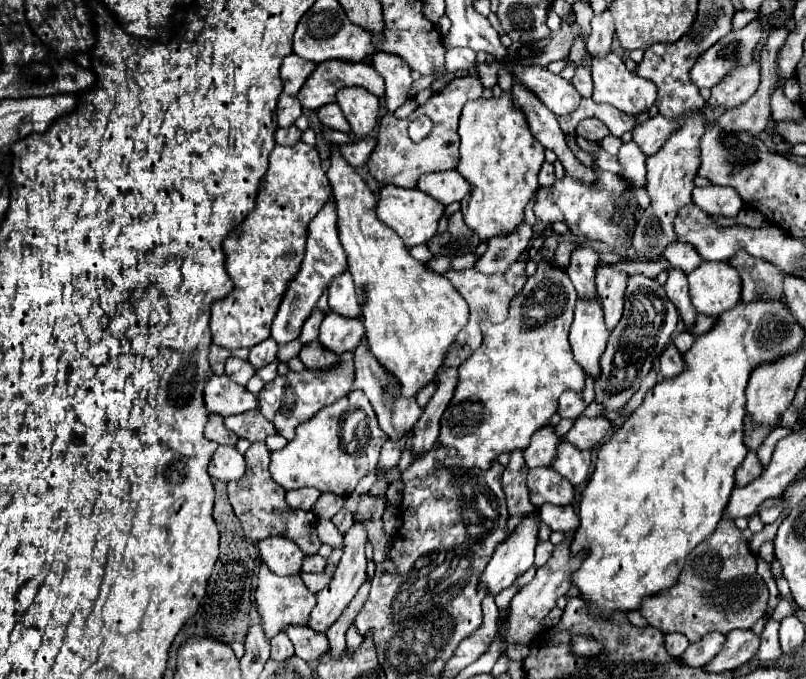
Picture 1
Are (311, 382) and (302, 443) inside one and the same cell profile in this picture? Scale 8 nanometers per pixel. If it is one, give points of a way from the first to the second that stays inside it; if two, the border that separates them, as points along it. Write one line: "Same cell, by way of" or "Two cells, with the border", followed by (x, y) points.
Two cells, with the border (288, 441), (293, 440), (295, 437), (299, 424), (314, 418), (315, 414), (320, 413), (327, 406), (334, 405), (336, 402)

